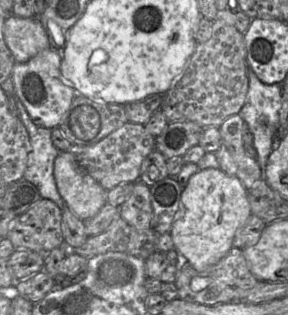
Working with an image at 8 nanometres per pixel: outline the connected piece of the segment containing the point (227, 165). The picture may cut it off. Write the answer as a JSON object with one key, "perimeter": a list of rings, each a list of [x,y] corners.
{"perimeter":[[[240,114],[228,117],[219,127],[221,142],[215,154],[220,169],[230,176],[237,177],[249,191],[261,180],[262,171],[258,161],[244,149],[245,124]]]}

